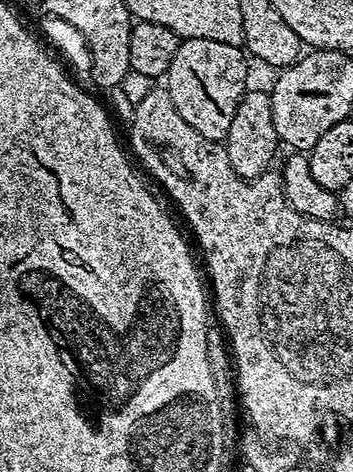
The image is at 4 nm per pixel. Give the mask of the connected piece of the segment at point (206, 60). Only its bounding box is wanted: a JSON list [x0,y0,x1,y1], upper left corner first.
[164,38,248,141]

